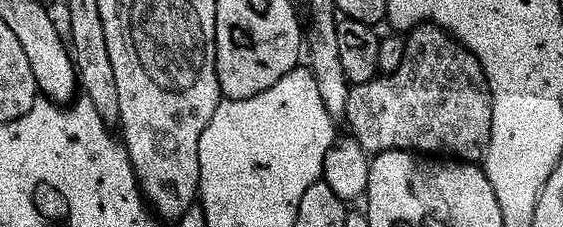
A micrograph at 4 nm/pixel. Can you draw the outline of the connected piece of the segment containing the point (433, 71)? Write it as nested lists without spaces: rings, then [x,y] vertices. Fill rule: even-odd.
[[[424,24],[406,35],[404,56],[397,72],[376,76],[362,87],[363,138],[361,145],[368,155],[390,150],[406,150],[419,156],[438,156],[475,164],[487,152],[491,142],[491,93],[483,65],[442,27]]]

